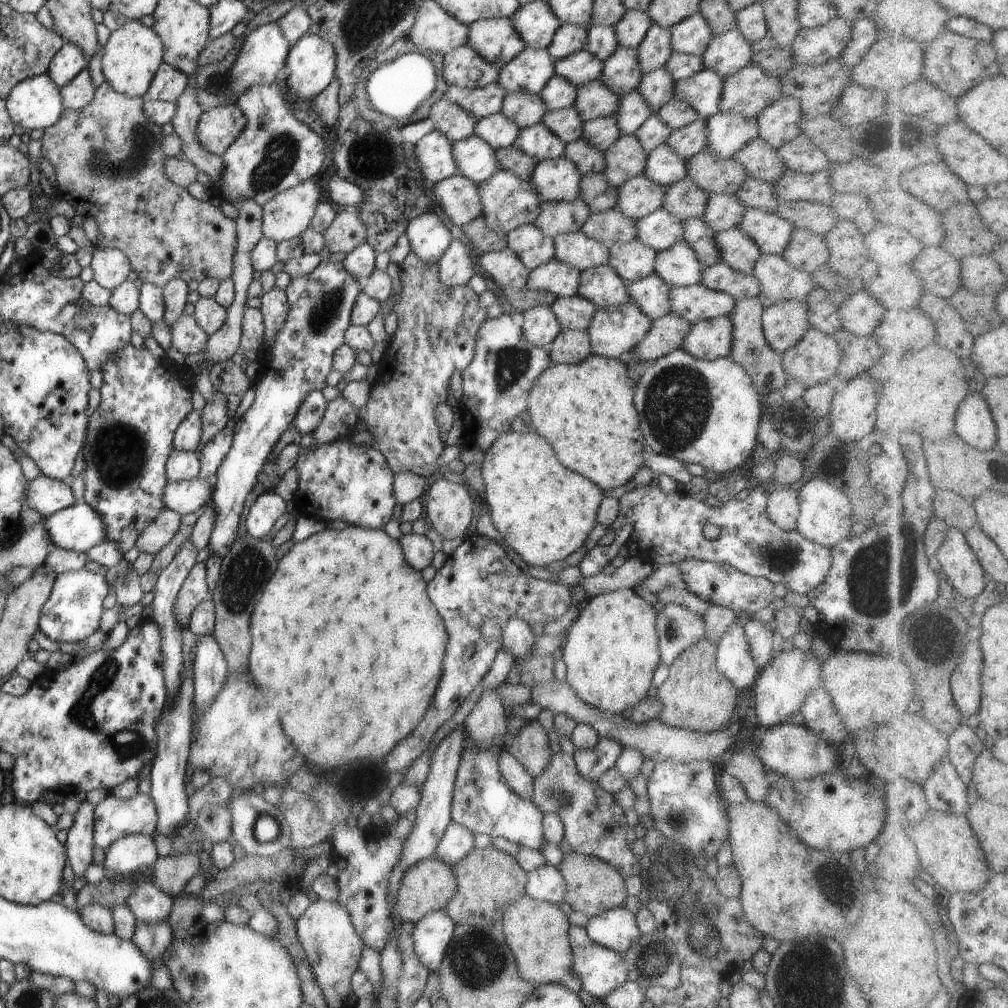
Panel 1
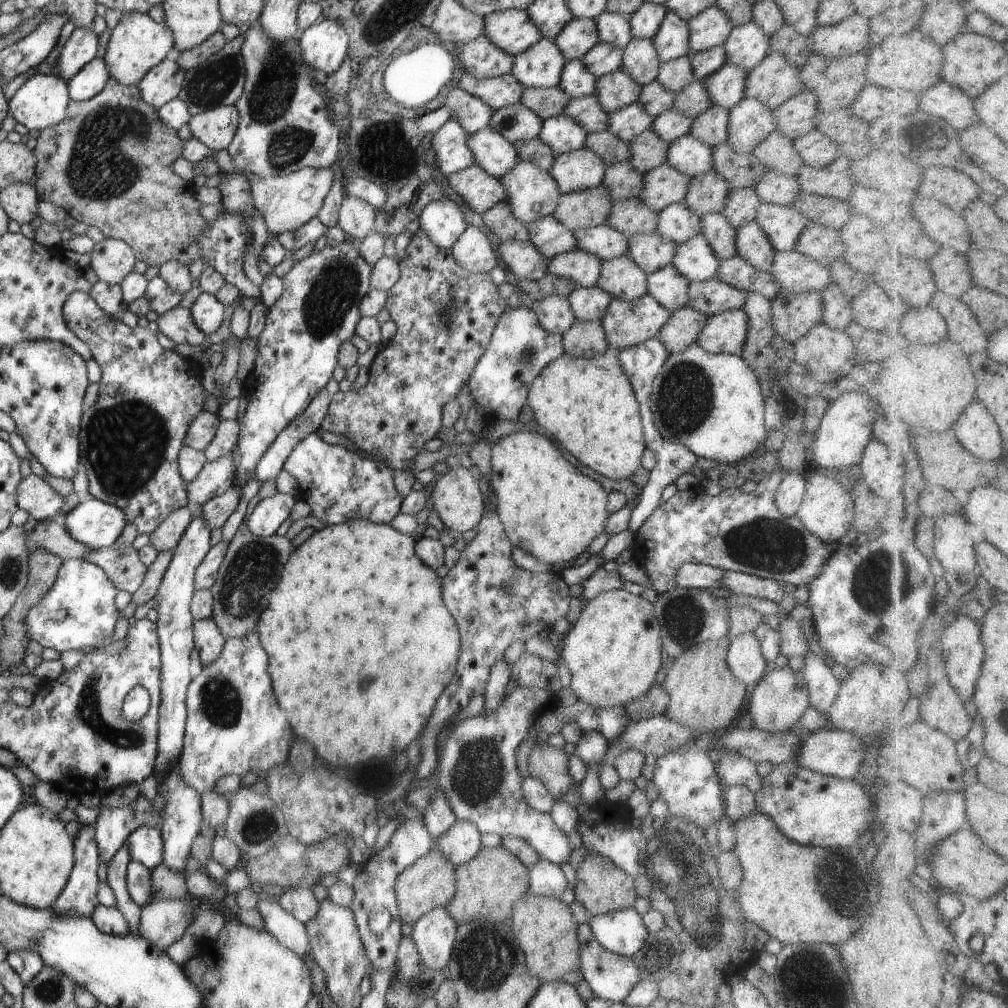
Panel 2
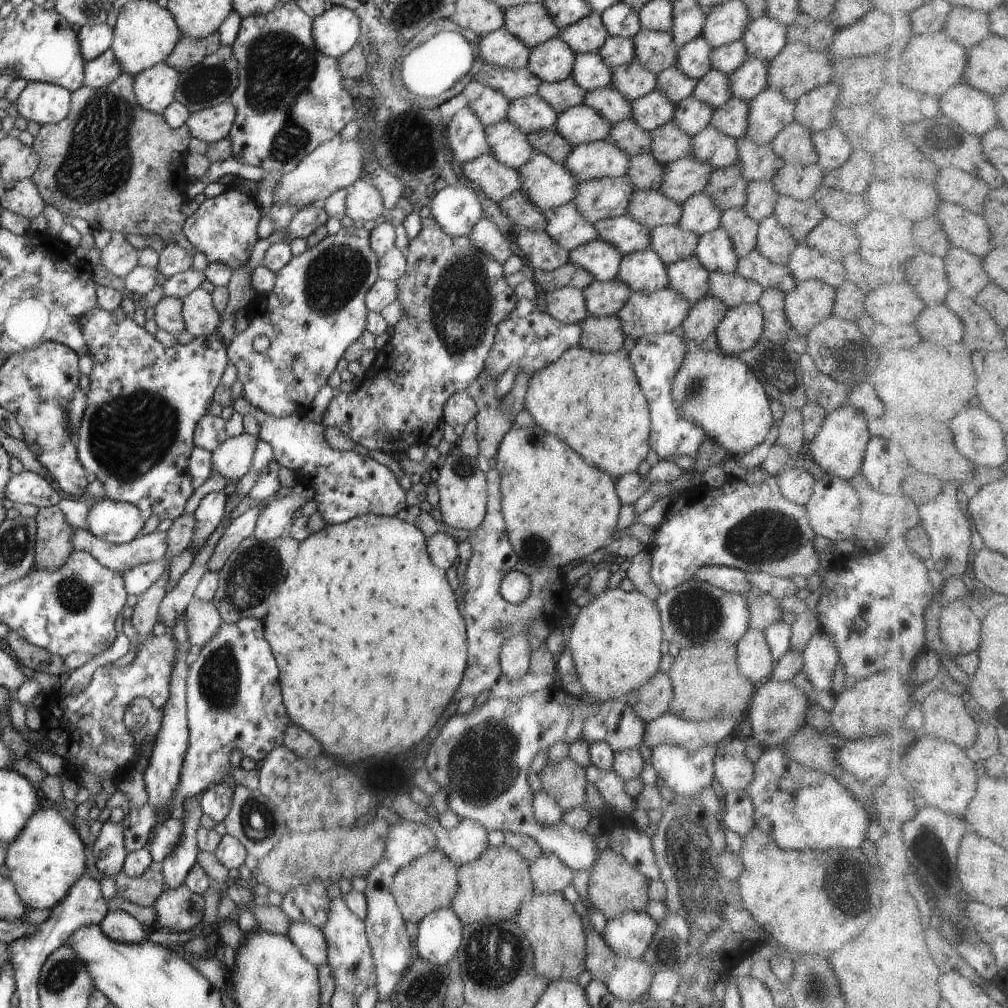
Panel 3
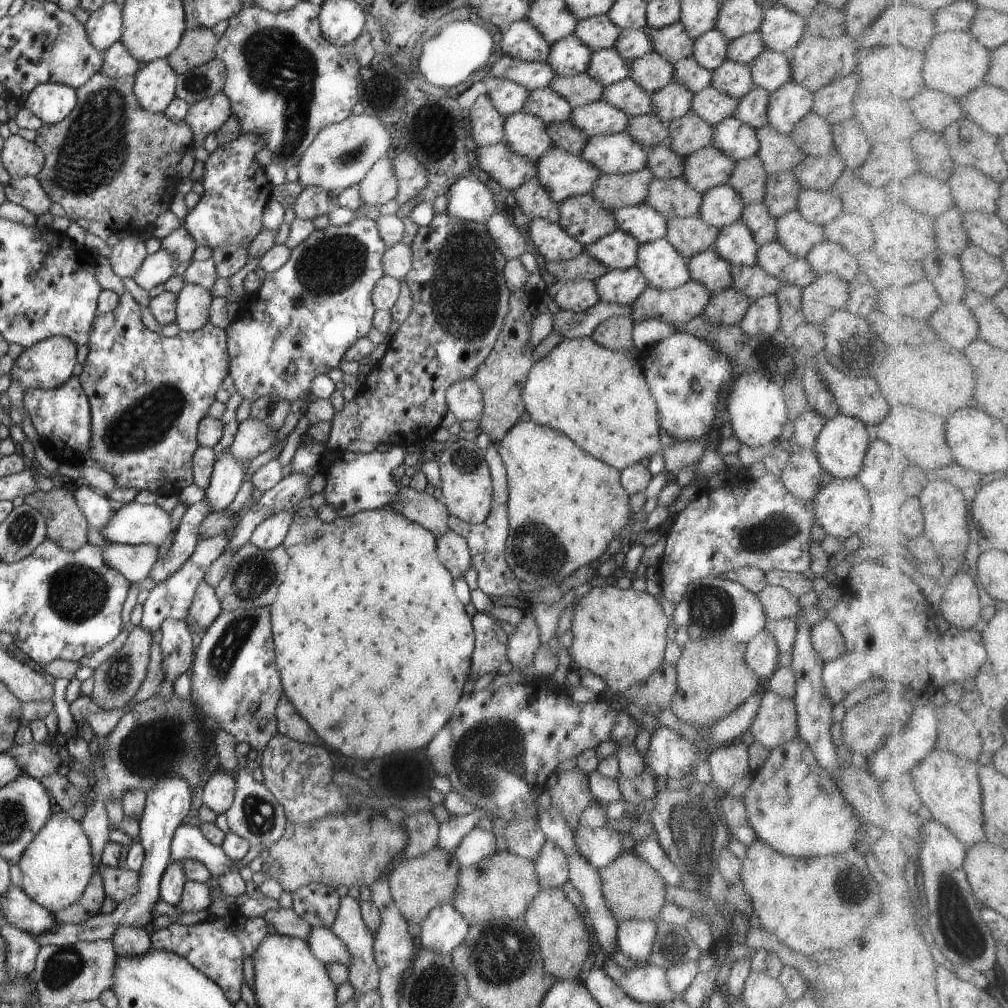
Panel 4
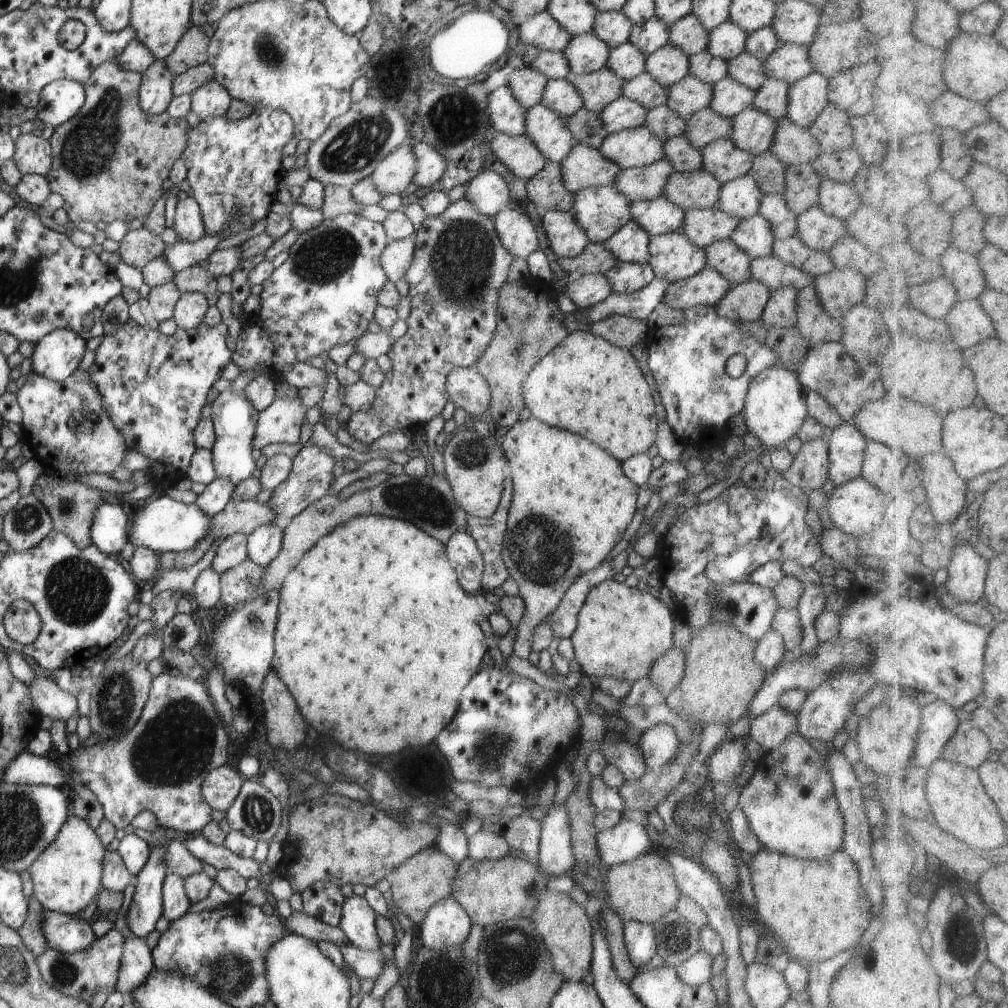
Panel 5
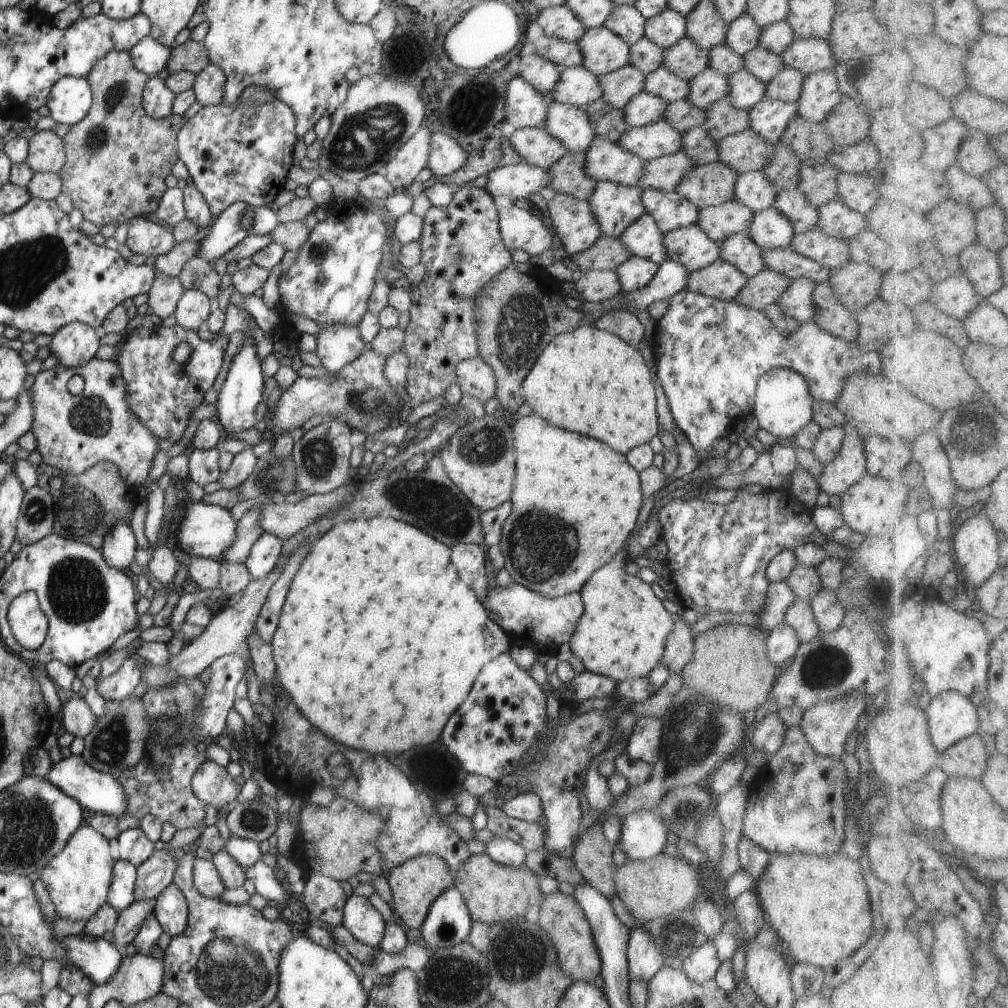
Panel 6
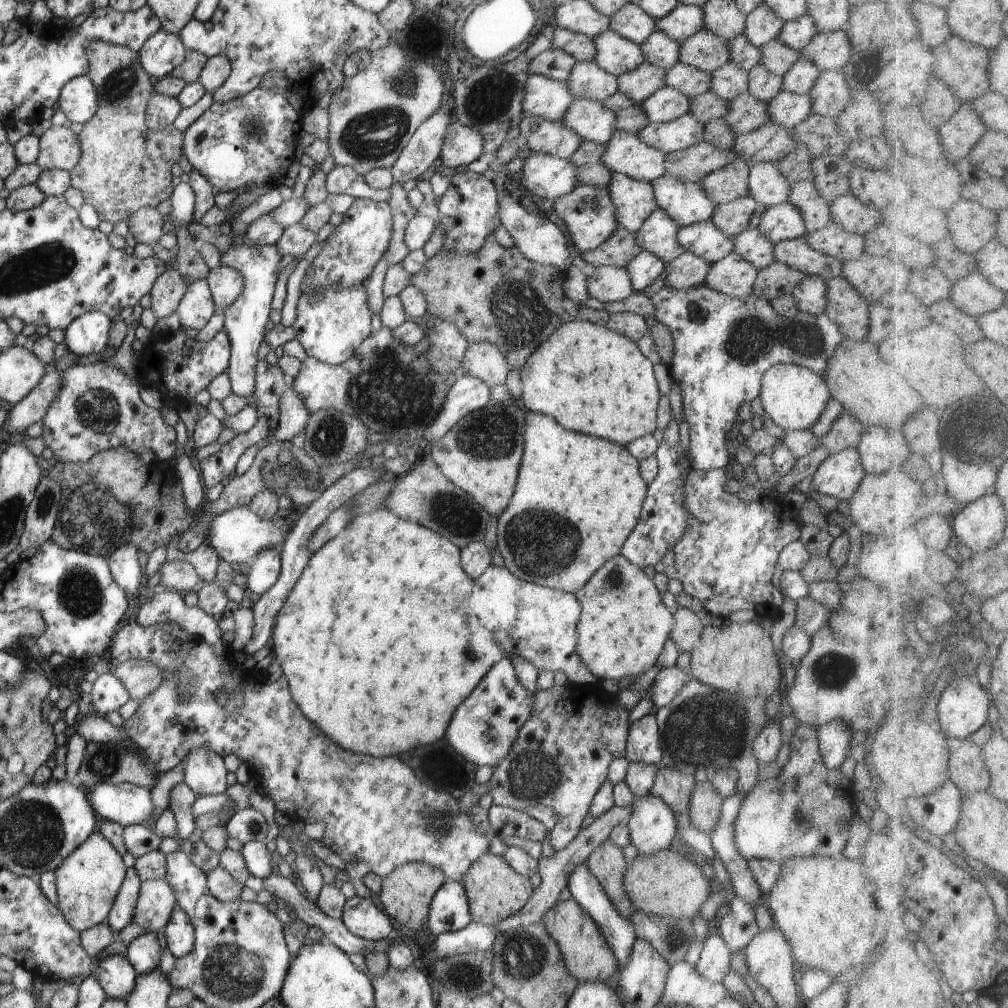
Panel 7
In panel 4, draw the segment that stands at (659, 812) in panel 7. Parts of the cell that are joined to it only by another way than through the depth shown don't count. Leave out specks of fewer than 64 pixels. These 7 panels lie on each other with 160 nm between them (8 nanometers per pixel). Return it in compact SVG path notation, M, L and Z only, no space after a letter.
M574 827L574 840L581 856L595 869L612 862L622 851L620 833L605 827Z

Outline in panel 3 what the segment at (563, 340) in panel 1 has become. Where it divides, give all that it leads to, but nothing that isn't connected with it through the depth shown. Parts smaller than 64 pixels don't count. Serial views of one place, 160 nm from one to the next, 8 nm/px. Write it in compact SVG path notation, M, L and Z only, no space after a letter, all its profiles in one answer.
M588 315L581 323L578 346L595 353L613 353L623 348L625 334L616 315Z

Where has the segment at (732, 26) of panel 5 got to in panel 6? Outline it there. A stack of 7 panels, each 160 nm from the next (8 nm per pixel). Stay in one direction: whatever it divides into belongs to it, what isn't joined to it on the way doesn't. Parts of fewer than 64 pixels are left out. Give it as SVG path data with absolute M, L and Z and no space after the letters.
M744 13L729 24L724 44L743 56L758 46L762 29L750 15Z

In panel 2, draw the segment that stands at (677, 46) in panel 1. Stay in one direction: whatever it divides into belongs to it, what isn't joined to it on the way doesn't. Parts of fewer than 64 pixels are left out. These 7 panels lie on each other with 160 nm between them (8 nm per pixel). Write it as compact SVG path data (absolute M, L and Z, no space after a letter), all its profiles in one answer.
M708 7L687 21L691 54L724 44L734 28L718 7Z

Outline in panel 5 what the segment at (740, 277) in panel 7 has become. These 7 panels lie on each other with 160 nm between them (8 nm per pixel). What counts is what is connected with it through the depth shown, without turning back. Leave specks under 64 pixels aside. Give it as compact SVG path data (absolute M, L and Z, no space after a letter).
M704 267L694 276L670 283L662 302L671 309L683 312L695 306L714 307L721 296L734 285L736 284L727 281L716 270Z

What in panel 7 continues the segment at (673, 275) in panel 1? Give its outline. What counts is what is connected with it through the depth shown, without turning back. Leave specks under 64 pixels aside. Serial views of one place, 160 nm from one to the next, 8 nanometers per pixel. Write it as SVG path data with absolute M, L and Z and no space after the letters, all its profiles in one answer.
M788 201L767 208L761 214L757 229L774 245L807 232L800 211Z

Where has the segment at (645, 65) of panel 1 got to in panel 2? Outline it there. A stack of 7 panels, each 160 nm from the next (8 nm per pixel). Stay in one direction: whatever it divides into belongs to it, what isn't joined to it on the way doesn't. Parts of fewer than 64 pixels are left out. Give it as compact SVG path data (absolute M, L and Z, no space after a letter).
M668 13L652 42L661 63L690 55L687 21L680 15Z

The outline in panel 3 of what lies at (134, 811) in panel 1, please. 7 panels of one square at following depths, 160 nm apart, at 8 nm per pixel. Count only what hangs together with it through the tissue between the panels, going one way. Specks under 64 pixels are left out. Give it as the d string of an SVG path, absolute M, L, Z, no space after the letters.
M102 823L102 829L92 849L93 864L102 876L119 873L122 870L127 850L121 823Z

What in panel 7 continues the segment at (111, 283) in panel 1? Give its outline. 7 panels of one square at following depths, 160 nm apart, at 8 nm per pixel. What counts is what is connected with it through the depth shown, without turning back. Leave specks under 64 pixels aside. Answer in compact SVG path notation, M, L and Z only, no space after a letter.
M154 207L138 209L128 220L129 233L137 243L158 246L162 232L162 225L166 217L160 215Z

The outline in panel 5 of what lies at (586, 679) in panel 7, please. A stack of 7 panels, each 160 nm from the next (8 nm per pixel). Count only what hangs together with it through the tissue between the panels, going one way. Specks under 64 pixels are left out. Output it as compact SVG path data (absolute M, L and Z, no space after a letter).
M610 563L598 565L595 569L586 571L572 582L556 610L546 618L546 621L549 621L553 628L554 637L562 640L571 636L576 628L577 616L589 590L606 579L612 579Z

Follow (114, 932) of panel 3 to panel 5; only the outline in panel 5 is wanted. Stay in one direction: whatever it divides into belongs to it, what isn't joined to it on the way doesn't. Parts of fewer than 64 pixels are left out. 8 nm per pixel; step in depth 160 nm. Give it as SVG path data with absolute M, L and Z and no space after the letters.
M124 916L114 918L114 928L125 938L117 980L117 990L125 994L137 989L155 969L154 959L146 938L136 936L129 929L126 919Z

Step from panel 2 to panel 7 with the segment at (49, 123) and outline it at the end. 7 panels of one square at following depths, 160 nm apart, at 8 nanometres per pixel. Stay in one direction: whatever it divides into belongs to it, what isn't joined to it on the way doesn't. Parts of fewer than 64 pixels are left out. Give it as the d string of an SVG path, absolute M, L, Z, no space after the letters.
M88 74L72 78L64 84L58 106L66 116L68 124L73 122L84 124L92 118L93 114L96 114L97 90Z

